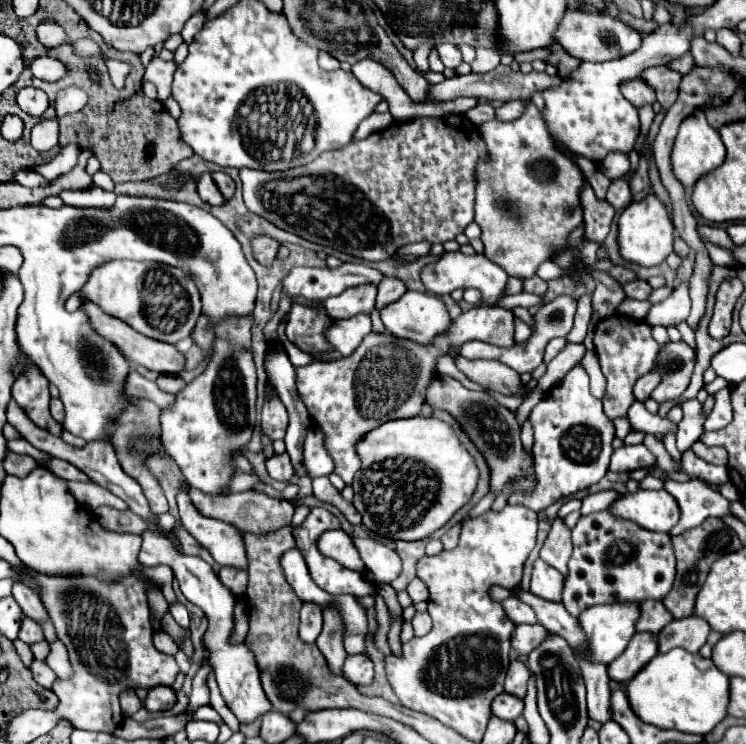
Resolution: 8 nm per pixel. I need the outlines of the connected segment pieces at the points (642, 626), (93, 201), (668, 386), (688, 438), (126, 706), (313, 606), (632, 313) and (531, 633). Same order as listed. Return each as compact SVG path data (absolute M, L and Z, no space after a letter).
M648 599L642 601L642 613L640 619L636 623L636 631L648 631L648 633L658 633L662 631L662 627L666 627L674 617L670 615L670 611L666 611L664 603L658 599Z
M92 183L92 187L86 187L86 191L62 191L58 197L66 205L76 205L76 207L112 207L116 193L104 191L102 187Z
M670 341L662 345L658 351L658 363L654 365L654 371L660 373L662 381L660 387L652 391L652 399L664 403L668 399L680 397L690 385L694 359L694 351L684 341Z
M694 398L682 404L683 418L678 423L678 451L684 453L694 441L700 439L704 431L706 413L702 413L702 403Z
M124 691L120 695L120 705L122 705L122 713L136 713L142 707L142 701L136 697L134 691Z
M302 603L300 609L300 637L306 643L314 643L322 631L322 607L318 603Z
M624 299L620 305L618 305L618 313L620 315L626 315L634 321L642 321L648 313L652 305L648 301L636 301L636 299Z
M540 623L518 625L512 635L512 649L520 655L528 655L534 647L538 647L538 643L542 643L542 639L546 639L546 635L550 633Z

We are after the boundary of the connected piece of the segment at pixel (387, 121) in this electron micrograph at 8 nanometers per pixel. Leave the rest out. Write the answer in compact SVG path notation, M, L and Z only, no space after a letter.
M388 111L386 113L372 113L370 117L366 117L360 123L360 127L358 127L356 135L354 135L354 141L360 141L360 139L364 139L364 137L368 137L372 133L378 133L378 131L390 127L390 125L392 125L392 115Z

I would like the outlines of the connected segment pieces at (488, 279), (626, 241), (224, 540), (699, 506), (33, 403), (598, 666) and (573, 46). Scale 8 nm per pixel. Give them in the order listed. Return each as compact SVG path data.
M454 251L454 253L442 253L438 261L434 263L428 263L422 273L422 283L426 287L426 291L434 293L434 295L448 295L452 293L454 289L478 289L482 293L482 303L484 305L498 305L498 301L504 297L504 289L506 289L506 281L508 281L508 275L502 267L498 267L494 261L490 261L484 253L474 253L474 255L464 255L460 251Z
M648 195L642 201L632 201L618 219L618 243L624 259L644 267L660 265L672 253L674 243L674 225L666 205L656 195Z
M186 485L180 489L178 509L182 525L212 553L216 563L247 569L243 535L232 525L200 515L188 497Z
M692 479L692 483L666 481L664 489L676 499L680 507L680 521L670 529L670 535L680 535L692 527L698 527L706 517L730 515L728 501L708 489L702 481Z
M30 367L26 375L20 375L12 385L12 397L20 405L20 409L42 429L50 431L52 435L62 435L62 425L54 421L48 411L50 393L48 393L48 379L42 375L38 367Z
M580 659L582 677L588 691L588 715L590 719L598 723L612 721L610 715L610 675L608 665L604 663L590 663L586 659Z
M566 9L554 39L560 47L566 49L568 55L580 59L580 61L612 61L618 57L624 57L632 51L636 51L642 43L642 35L628 27L626 23L622 23L616 17L604 15L604 13L596 13L596 11L580 11L580 9Z

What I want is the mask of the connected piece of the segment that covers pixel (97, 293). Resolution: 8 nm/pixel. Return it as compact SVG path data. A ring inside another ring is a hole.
M108 261L90 275L86 285L66 299L66 311L82 307L84 295L112 317L122 319L138 333L174 345L188 337L200 317L202 303L194 281L178 267L146 261ZM146 325L154 331L146 331Z

